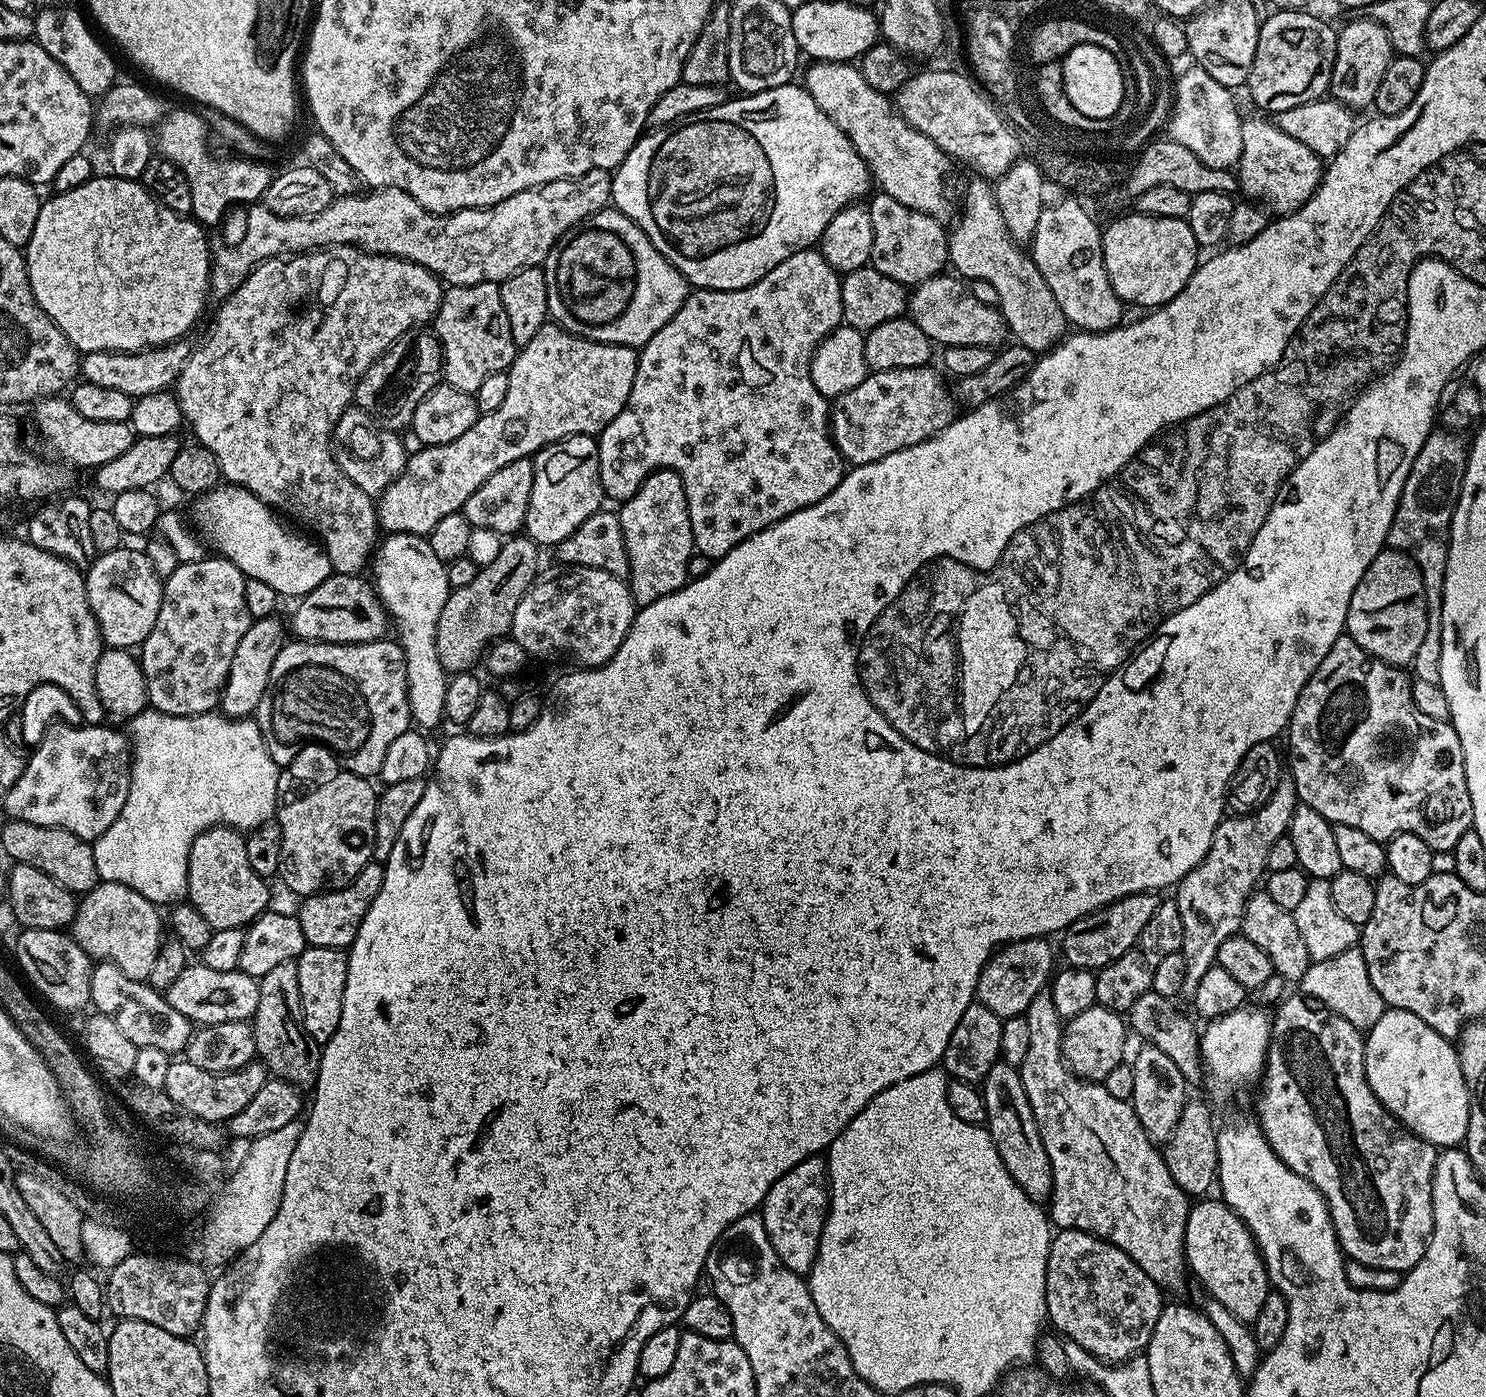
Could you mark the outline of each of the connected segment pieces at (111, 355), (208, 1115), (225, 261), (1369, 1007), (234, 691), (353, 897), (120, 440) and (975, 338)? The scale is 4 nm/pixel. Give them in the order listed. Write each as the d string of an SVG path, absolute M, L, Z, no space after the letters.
M181 338L174 344L161 344L158 348L145 348L142 352L85 352L80 362L79 375L94 386L119 390L133 398L171 389L186 366L190 344Z
M186 1058L172 1060L170 1070L166 1070L166 1082L162 1091L176 1103L181 1112L204 1119L208 1123L223 1125L234 1114L246 1110L246 1105L254 1102L258 1090L270 1079L270 1073L263 1064L253 1062L233 1072L207 1072L198 1070Z
M607 168L590 170L575 180L556 180L553 184L545 184L543 188L519 192L489 208L464 208L451 214L426 210L421 204L414 202L410 194L397 188L378 188L365 193L365 196L336 196L332 204L317 216L279 216L262 202L247 205L243 209L244 221L240 224L240 233L233 240L220 240L217 244L215 241L211 245L212 273L208 279L211 295L216 298L230 295L252 273L252 269L264 260L311 252L333 244L350 244L364 252L374 252L377 256L397 256L418 266L426 266L426 270L439 276L448 286L482 282L494 284L523 268L543 265L550 250L565 232L582 223L587 216L609 207L612 199L612 172Z
M1359 947L1346 950L1329 960L1313 960L1306 974L1298 981L1298 988L1307 999L1319 1002L1334 1014L1346 1018L1350 1026L1361 1030L1372 1028L1386 1010L1382 994L1378 994L1378 990L1374 990L1374 982L1370 982L1366 958Z
M275 615L261 620L253 620L252 627L242 634L242 642L238 642L238 650L234 650L234 658L230 661L230 670L226 674L224 688L220 692L219 711L233 720L251 717L262 702L262 694L266 694L266 686L270 682L270 670L274 670L274 658L286 643L286 624L276 620Z
M370 862L344 888L334 888L317 892L315 896L303 897L301 904L304 905L298 909L298 915L305 941L313 948L351 948L362 926L362 918L366 918L374 898L378 898L378 890L382 890L383 881L384 864Z
M45 398L35 405L36 428L44 435L44 440L57 452L64 456L63 463L76 468L95 470L106 462L114 462L114 458L122 458L126 450L130 450L134 439L131 423L128 422L90 422L90 418L82 418L78 410L64 398Z
M948 275L931 276L911 289L907 306L911 320L919 326L922 334L926 334L940 346L957 344L995 349L1003 345L1009 330L1003 316L1000 315L999 307L991 308L986 306L986 302L978 302L971 287L963 279Z

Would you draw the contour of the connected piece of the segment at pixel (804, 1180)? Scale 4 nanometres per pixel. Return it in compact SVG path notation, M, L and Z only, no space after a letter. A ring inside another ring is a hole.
M819 1155L808 1156L791 1168L766 1194L762 1215L766 1234L784 1265L792 1272L807 1274L814 1266L824 1219L828 1217L828 1166Z

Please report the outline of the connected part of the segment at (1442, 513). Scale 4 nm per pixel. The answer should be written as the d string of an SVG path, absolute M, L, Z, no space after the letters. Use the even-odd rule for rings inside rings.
M1433 430L1426 438L1418 458L1404 483L1400 501L1394 514L1394 522L1388 531L1387 547L1407 552L1422 574L1428 603L1426 638L1418 646L1410 668L1415 679L1440 683L1440 659L1442 658L1442 586L1446 582L1446 558L1448 557L1448 527L1462 490L1462 478L1466 474L1469 445L1452 432Z

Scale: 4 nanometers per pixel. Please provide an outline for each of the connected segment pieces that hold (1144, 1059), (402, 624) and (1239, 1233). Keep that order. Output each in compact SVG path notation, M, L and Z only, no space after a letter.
M1149 1043L1143 1047L1130 1060L1134 1070L1134 1094L1130 1103L1148 1137L1154 1142L1166 1142L1174 1134L1174 1126L1178 1126L1178 1118L1182 1118L1182 1110L1188 1104L1190 1084L1184 1080L1178 1067L1174 1066L1174 1061L1162 1054L1162 1050Z
M395 532L389 533L384 539L375 549L370 564L372 585L389 615L393 633L396 632L394 636L397 644L407 658L406 672L412 672L412 664L436 664L436 672L440 672L440 706L444 709L449 675L442 666L441 659L438 658L436 636L438 618L441 617L442 608L451 592L447 565L438 558L434 550L431 550L428 540L423 536L410 535L409 532Z
M1201 1199L1188 1209L1184 1235L1186 1268L1200 1279L1211 1299L1222 1302L1222 1306L1226 1306L1226 1310L1230 1310L1230 1314L1243 1324L1251 1325L1262 1311L1262 1302L1266 1302L1266 1294L1270 1290L1264 1257L1238 1214L1231 1212L1223 1199L1212 1199Z

